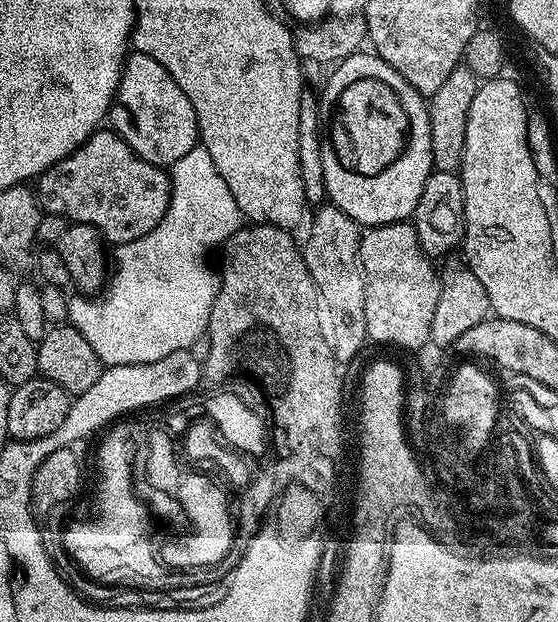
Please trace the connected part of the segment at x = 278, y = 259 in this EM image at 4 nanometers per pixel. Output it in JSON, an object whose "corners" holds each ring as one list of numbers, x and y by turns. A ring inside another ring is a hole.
{"corners":[[247,223,237,228,225,244,221,245,222,268,220,264,220,279,218,281,218,293,212,302,212,314,208,318,208,326,204,337,206,344,206,361,202,364,202,376,214,388,222,392,231,392,232,408,212,408,207,417,213,422,215,429,235,451,248,453,252,448,250,442,300,442,300,446,292,446,294,452,314,452,322,462,328,462,326,458,332,458,338,462,342,454,342,380,338,377,340,365,334,359,332,350,328,350,328,342,324,342,324,334,320,334,320,318,316,310,316,290,310,277,308,266,304,262,299,245,294,245,294,240,285,228,277,228,271,224],[261,422,276,422,276,426,258,426]]}

